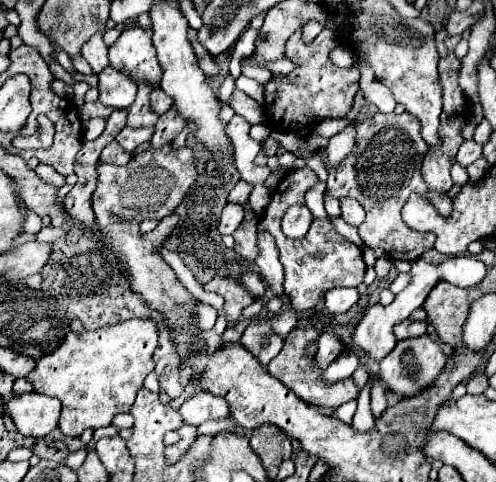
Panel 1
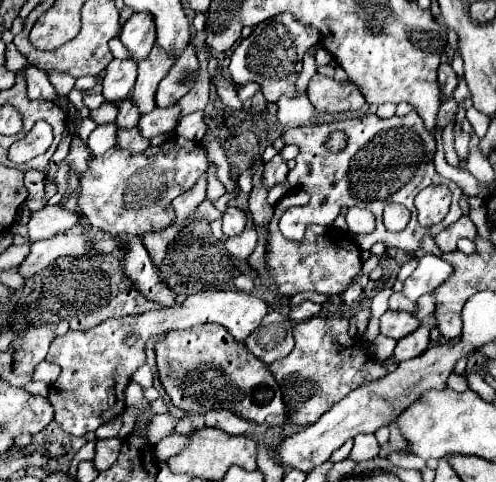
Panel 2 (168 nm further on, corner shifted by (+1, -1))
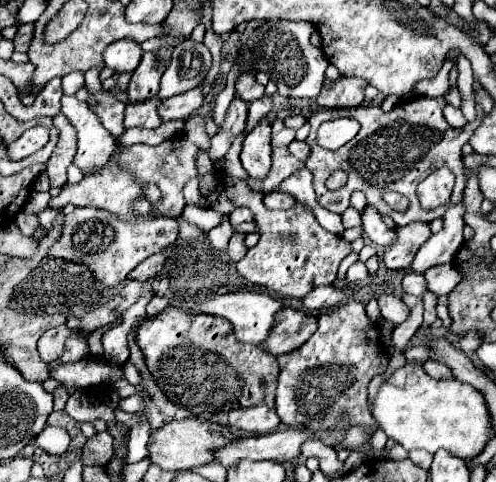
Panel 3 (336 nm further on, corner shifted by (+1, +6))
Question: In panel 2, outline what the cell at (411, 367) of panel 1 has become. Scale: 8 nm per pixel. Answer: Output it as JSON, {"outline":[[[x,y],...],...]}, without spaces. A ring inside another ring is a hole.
{"outline":[[[421,324],[421,328],[417,328],[415,332],[411,332],[405,338],[401,338],[397,342],[397,348],[395,348],[395,354],[393,354],[395,364],[401,364],[403,360],[409,360],[409,358],[423,354],[429,348],[429,330],[431,328],[427,324]]]}

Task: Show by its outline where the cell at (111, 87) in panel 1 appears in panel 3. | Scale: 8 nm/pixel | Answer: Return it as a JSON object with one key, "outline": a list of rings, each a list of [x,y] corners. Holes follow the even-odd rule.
{"outline":[[[129,39],[113,41],[113,45],[107,45],[105,49],[105,65],[115,69],[117,73],[135,71],[141,61],[141,55],[143,51],[135,41],[129,41]]]}

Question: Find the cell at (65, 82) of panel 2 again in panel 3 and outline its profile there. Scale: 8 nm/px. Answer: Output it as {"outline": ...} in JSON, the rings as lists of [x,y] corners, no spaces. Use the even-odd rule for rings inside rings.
{"outline":[[[63,95],[61,113],[69,119],[79,137],[79,149],[73,163],[83,175],[97,173],[105,167],[105,163],[109,163],[109,157],[115,151],[113,137],[109,137],[109,131],[101,125],[101,121],[97,121],[91,109],[73,95]]]}

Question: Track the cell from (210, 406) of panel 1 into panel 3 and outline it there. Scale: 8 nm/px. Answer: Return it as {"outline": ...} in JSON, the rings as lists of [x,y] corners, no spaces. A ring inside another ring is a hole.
{"outline":[[[255,405],[249,409],[233,409],[229,411],[229,425],[251,435],[271,433],[279,427],[281,419],[277,417],[275,409],[267,405]]]}

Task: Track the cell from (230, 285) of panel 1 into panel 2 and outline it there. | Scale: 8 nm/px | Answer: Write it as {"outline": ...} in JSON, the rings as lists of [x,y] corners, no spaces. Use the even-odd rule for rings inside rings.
{"outline":[[[203,290],[197,294],[191,294],[181,306],[175,308],[161,308],[161,310],[149,310],[145,314],[137,314],[137,316],[123,316],[123,318],[111,318],[101,322],[99,326],[91,328],[91,330],[69,330],[63,336],[55,336],[47,354],[47,362],[53,362],[57,366],[61,366],[61,374],[55,382],[49,384],[49,402],[55,408],[55,422],[71,436],[85,436],[87,432],[97,430],[101,424],[121,416],[125,412],[125,388],[129,386],[133,374],[137,372],[137,368],[141,364],[145,364],[145,342],[149,338],[161,336],[165,332],[171,330],[183,330],[183,328],[191,328],[195,324],[205,324],[205,322],[215,322],[225,326],[235,340],[243,342],[253,328],[259,326],[261,318],[267,314],[269,306],[265,300],[253,296],[253,294],[245,294],[239,290]],[[131,336],[137,336],[135,342],[129,342]]]}

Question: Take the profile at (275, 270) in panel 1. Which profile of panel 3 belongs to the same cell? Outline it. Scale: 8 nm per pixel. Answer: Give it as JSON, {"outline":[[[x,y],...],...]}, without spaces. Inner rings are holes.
{"outline":[[[263,117],[245,137],[241,163],[251,177],[265,177],[271,169],[271,123]]]}

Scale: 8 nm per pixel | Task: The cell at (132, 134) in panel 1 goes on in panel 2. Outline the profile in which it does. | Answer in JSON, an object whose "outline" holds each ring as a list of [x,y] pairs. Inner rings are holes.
{"outline":[[[177,106],[155,108],[151,114],[141,116],[141,120],[137,124],[137,130],[141,132],[141,136],[151,140],[159,134],[173,132],[175,126],[177,126],[177,118],[179,118],[179,108]]]}

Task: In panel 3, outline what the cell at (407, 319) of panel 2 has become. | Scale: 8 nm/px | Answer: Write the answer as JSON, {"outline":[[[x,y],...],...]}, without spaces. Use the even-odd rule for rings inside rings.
{"outline":[[[379,295],[379,309],[383,319],[393,325],[399,325],[409,317],[409,307],[395,295]]]}

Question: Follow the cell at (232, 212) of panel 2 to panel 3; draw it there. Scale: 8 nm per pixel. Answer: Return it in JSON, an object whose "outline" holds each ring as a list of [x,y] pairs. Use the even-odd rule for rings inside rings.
{"outline":[[[237,207],[231,215],[229,215],[229,223],[233,227],[233,231],[239,231],[239,233],[259,233],[257,229],[257,223],[255,223],[255,217],[249,209],[245,207]]]}

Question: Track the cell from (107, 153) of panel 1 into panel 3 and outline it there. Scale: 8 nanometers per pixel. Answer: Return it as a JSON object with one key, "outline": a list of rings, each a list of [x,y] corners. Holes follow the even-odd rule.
{"outline":[[[151,97],[143,103],[129,103],[125,109],[125,127],[145,127],[157,129],[161,125],[161,117],[157,113],[159,97]]]}

